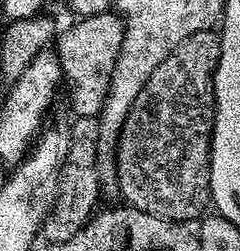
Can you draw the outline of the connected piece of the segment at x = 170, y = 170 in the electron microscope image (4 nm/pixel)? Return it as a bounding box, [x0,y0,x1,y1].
[114,30,220,224]

